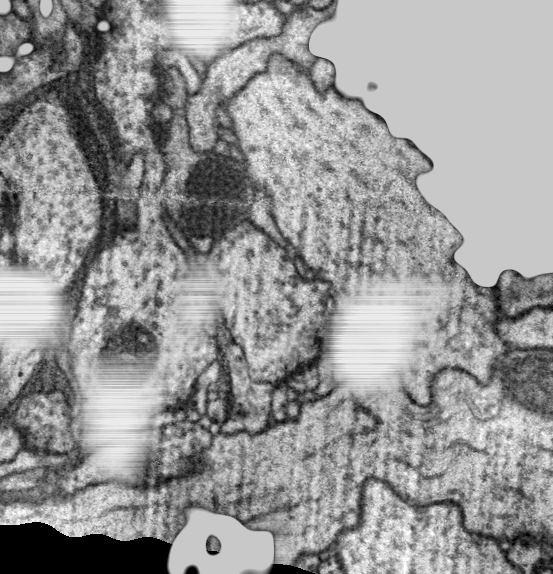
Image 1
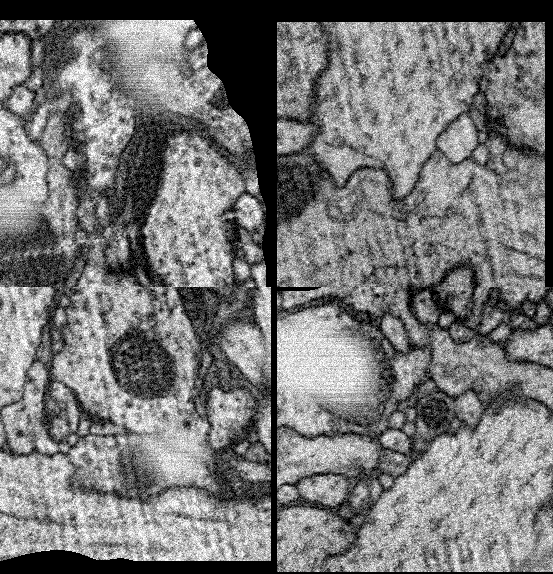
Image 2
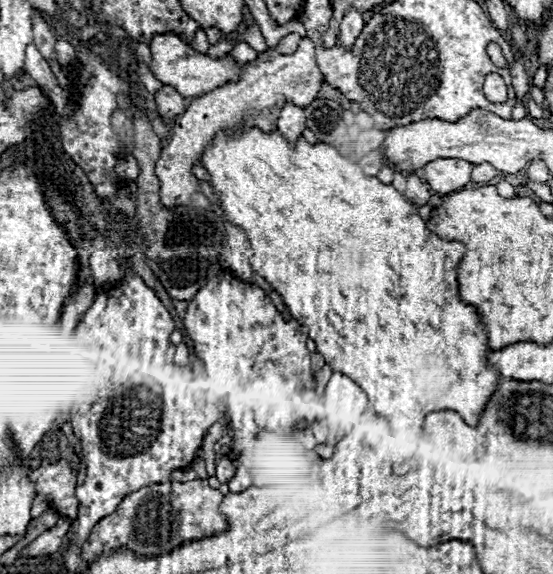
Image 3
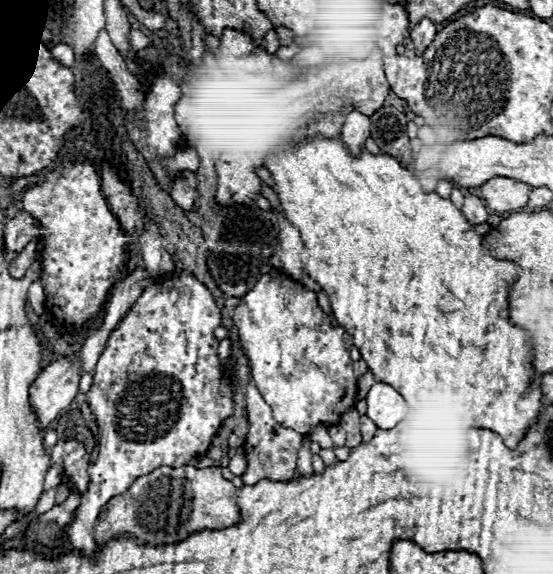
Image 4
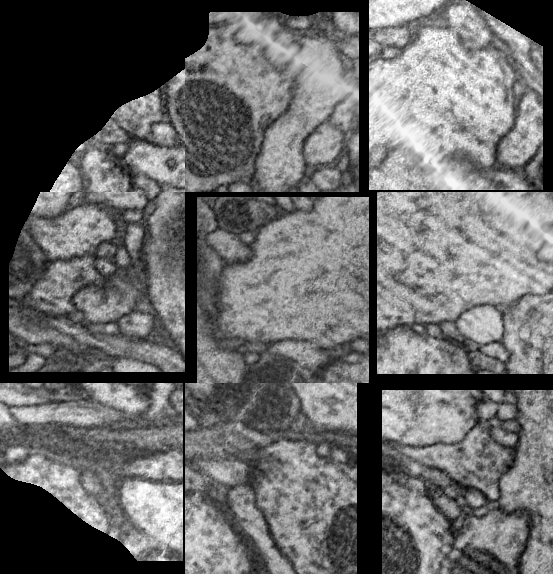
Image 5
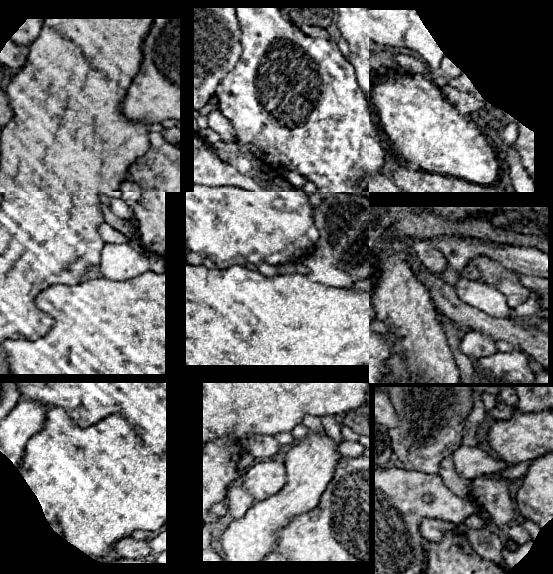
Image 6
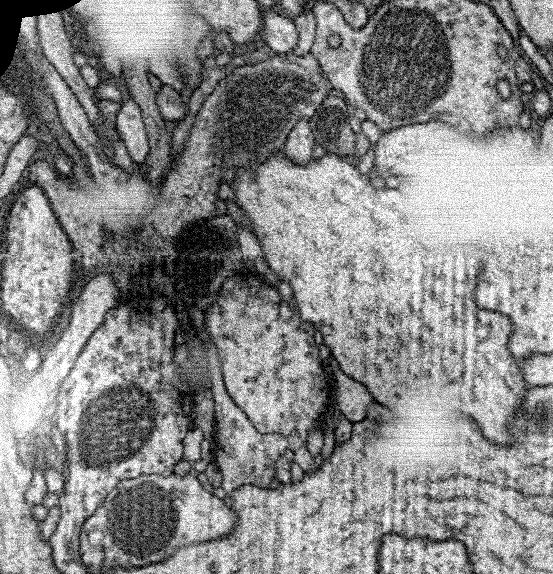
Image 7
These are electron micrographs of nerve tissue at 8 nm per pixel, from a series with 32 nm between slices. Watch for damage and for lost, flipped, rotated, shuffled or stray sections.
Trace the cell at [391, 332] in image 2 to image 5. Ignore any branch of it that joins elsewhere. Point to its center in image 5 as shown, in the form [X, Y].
[163, 133]

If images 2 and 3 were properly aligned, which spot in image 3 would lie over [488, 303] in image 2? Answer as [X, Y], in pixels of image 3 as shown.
[253, 21]

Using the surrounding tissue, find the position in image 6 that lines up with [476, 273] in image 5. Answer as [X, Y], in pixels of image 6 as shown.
[117, 314]

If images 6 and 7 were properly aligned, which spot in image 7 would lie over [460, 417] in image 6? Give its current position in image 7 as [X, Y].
[254, 70]

